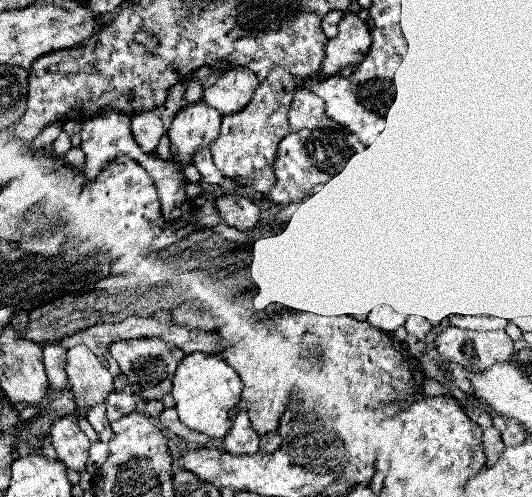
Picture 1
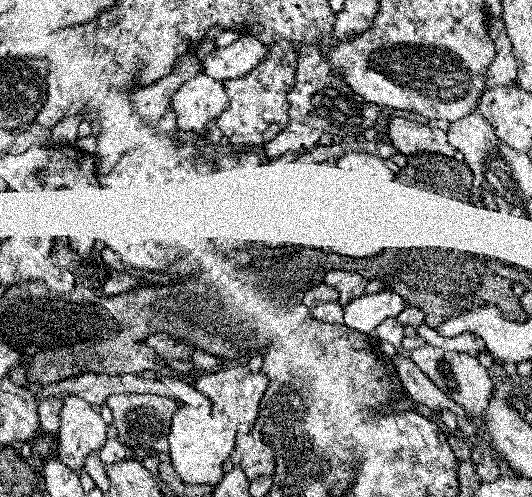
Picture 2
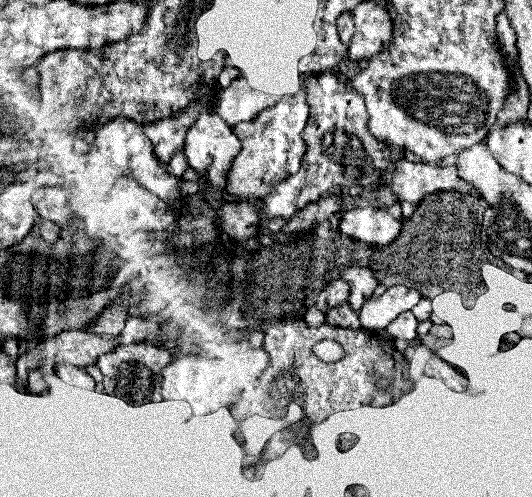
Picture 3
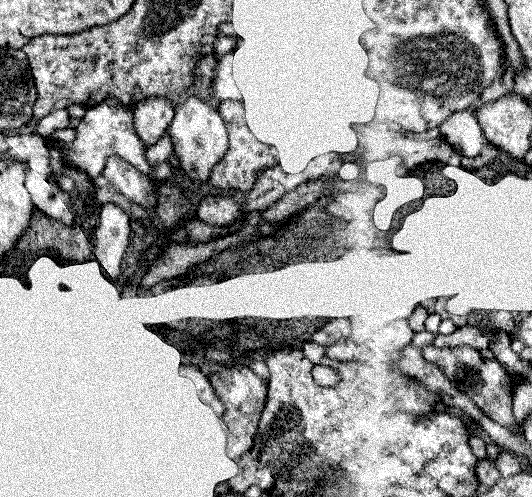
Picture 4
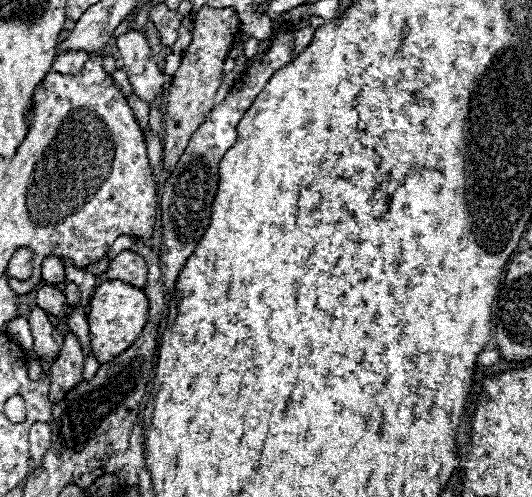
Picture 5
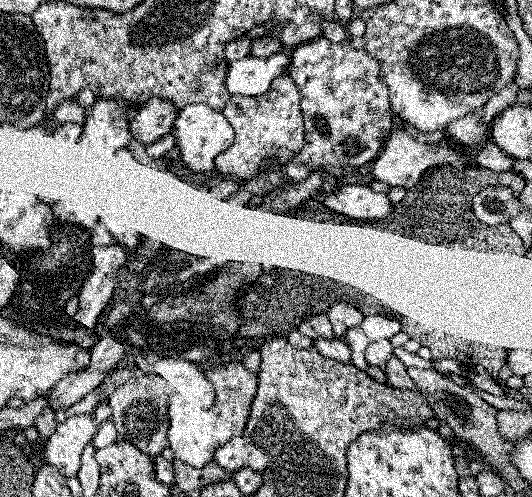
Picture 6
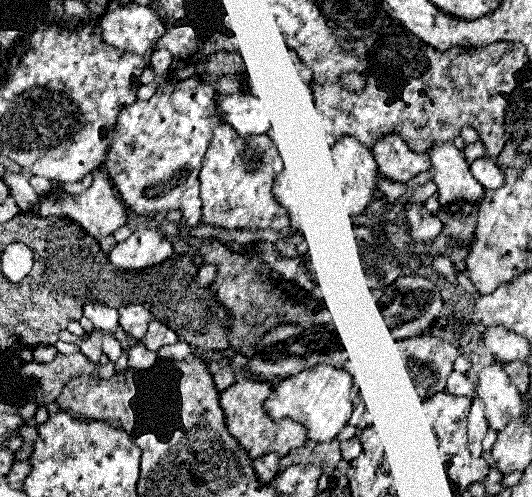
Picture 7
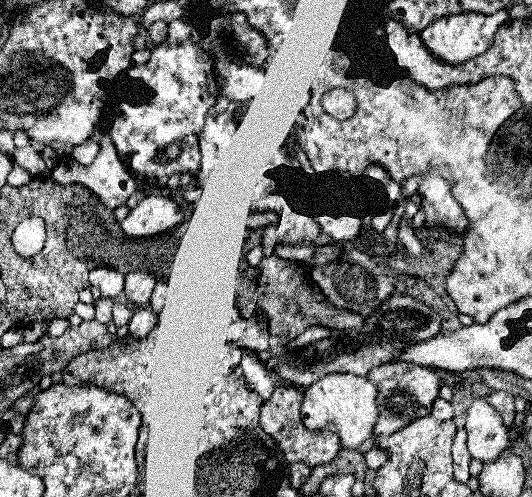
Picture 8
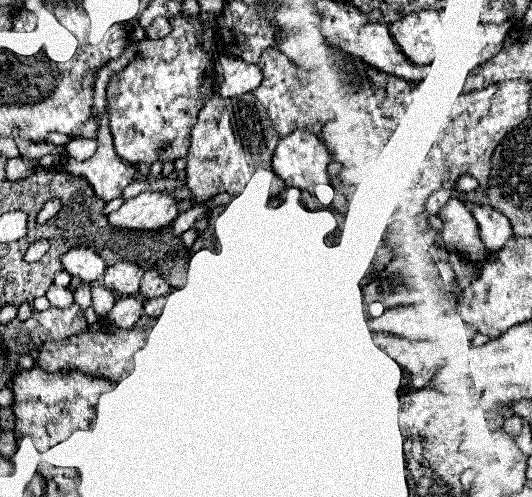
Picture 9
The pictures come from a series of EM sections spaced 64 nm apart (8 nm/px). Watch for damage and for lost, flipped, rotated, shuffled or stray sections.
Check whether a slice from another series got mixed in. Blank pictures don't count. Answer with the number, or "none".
5

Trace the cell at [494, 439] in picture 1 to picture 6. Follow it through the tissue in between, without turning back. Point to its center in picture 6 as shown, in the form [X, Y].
[469, 490]

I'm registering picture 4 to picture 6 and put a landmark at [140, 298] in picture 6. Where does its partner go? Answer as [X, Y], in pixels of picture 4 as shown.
[147, 269]

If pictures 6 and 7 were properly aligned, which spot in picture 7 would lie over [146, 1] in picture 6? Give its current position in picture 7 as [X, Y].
[402, 28]

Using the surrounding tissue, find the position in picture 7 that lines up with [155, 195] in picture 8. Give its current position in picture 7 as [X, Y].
[149, 230]

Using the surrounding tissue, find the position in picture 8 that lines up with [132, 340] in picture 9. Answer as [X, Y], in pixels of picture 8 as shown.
[147, 353]

